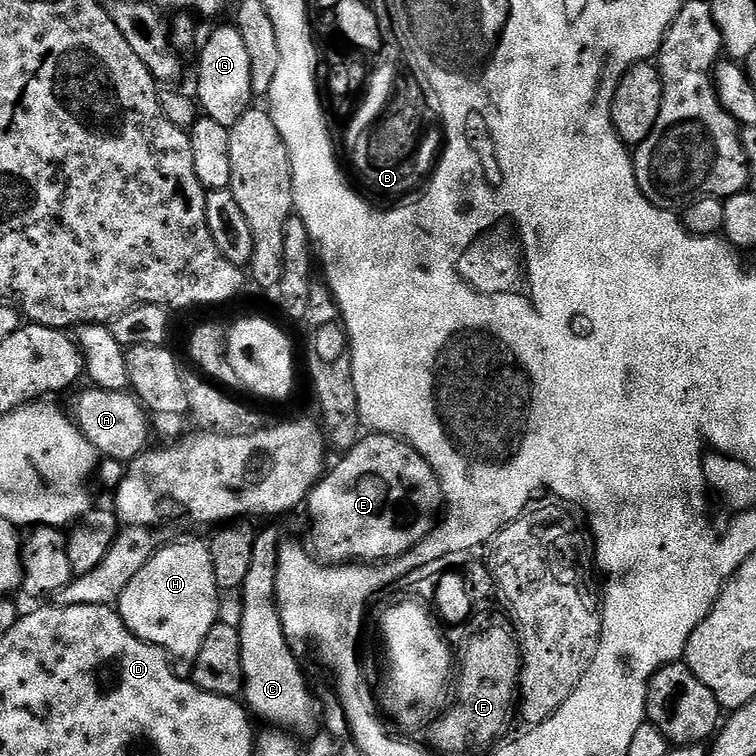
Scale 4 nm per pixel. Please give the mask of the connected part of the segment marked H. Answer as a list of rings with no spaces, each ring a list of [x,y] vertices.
[[[192,540],[189,544],[165,543],[134,574],[118,601],[118,611],[124,625],[147,644],[162,648],[177,663],[177,676],[191,677],[192,661],[198,658],[206,634],[218,623],[220,589],[216,587],[212,573],[209,545]]]

